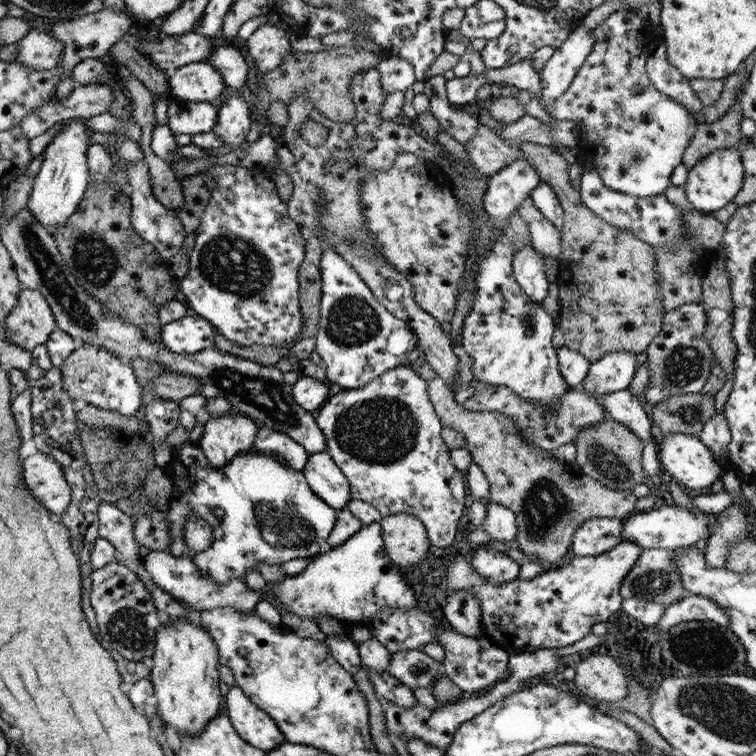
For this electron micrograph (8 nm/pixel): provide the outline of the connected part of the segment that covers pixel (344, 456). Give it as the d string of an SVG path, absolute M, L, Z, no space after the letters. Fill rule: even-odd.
M405 363L382 372L359 388L339 390L313 415L325 437L326 453L347 479L351 499L370 504L382 517L397 513L415 516L423 523L431 545L443 548L451 544L457 520L467 508L464 472L451 464L450 450L440 438L439 418L428 399L427 382L415 373L414 366Z

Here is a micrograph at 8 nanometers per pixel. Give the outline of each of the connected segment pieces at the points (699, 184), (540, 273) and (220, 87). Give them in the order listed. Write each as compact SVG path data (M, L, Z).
M733 146L707 153L688 170L682 187L687 202L693 206L693 209L712 212L723 208L727 202L732 202L745 177L739 157L739 147Z
M521 246L512 258L512 274L526 300L541 303L548 294L541 255L532 246Z
M197 61L178 66L168 74L173 99L187 102L219 103L228 88L221 74L209 62Z

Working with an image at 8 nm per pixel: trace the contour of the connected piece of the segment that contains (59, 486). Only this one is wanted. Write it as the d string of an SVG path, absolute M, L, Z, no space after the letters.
M37 451L23 460L23 480L31 495L51 514L63 512L70 500L69 485L61 465L53 457Z

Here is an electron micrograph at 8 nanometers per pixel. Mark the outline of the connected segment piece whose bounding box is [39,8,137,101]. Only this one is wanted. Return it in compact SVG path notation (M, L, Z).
M103 8L103 10L85 14L68 21L61 20L59 24L43 24L39 30L45 30L51 38L61 42L61 57L59 57L60 76L57 80L57 90L55 95L63 101L63 97L71 95L74 82L70 75L72 68L81 60L88 58L100 58L108 48L127 32L128 28L137 23L137 20L125 12L125 10L115 10L115 8Z

